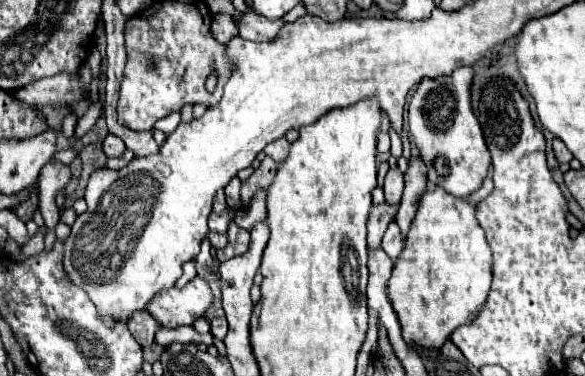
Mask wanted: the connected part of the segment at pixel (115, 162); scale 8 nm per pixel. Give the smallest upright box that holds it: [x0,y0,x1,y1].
[106,149,134,169]

